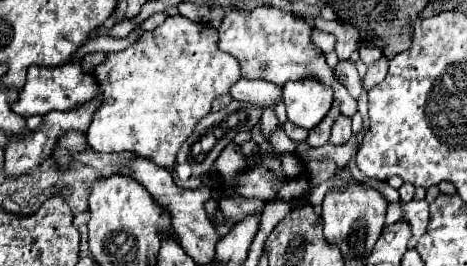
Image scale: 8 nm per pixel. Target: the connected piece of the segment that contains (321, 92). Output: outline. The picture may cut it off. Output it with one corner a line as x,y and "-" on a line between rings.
315,79
289,81
283,85
283,103
289,121
311,131
329,113
333,91

